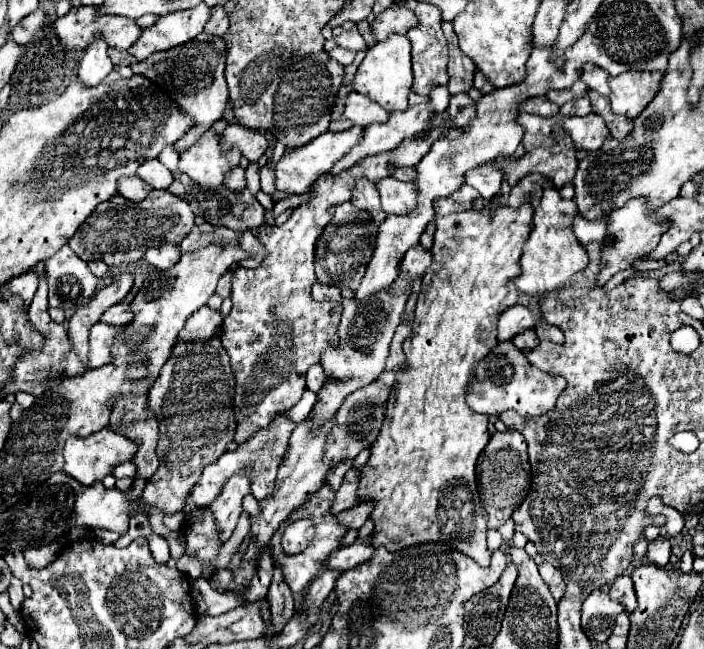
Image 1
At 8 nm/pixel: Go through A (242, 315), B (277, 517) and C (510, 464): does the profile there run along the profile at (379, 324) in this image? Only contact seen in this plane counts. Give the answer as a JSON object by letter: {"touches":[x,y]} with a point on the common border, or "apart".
{"A":{"touches":[338,334]},"B":{"touches":[325,419]},"C":"apart"}

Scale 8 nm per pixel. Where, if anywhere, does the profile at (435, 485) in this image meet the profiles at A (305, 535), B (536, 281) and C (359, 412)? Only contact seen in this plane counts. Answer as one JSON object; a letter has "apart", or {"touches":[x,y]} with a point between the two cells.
{"A":"apart","B":{"touches":[521,252]},"C":{"touches":[383,419]}}

